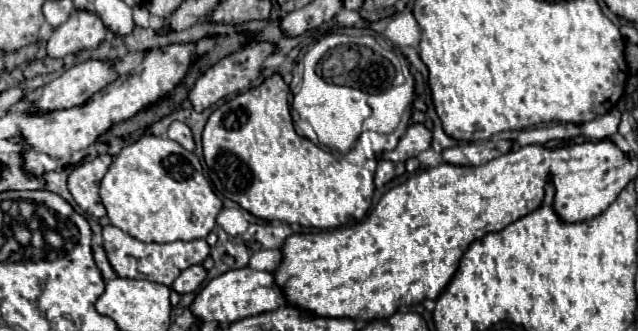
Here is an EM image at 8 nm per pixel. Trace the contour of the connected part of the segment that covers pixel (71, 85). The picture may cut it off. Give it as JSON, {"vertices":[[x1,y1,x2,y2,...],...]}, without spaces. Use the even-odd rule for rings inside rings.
{"vertices":[[86,60,44,86,42,96,30,104,30,112,50,112,84,104,92,94,118,78,114,60]]}

